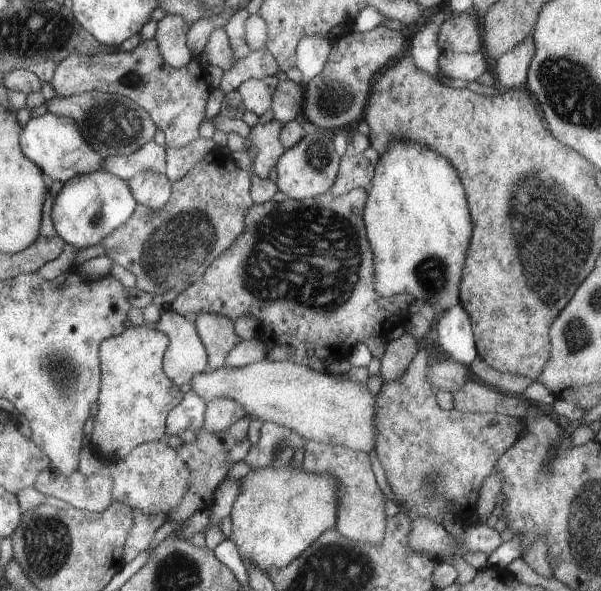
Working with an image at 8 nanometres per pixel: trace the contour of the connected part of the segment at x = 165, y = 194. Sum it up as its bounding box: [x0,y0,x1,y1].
[127,171,171,211]

